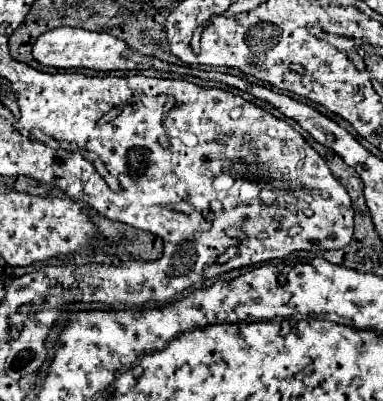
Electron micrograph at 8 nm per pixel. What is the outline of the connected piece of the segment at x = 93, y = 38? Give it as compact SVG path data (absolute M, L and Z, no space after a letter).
M57 27L43 33L33 45L33 57L47 67L59 69L93 69L93 71L127 71L127 69L157 69L163 71L163 61L145 57L133 51L125 41L97 31L85 31L77 27Z

